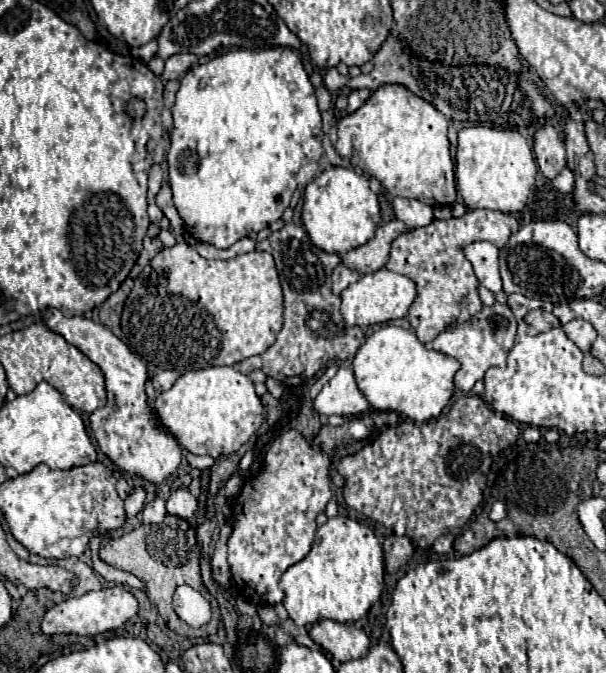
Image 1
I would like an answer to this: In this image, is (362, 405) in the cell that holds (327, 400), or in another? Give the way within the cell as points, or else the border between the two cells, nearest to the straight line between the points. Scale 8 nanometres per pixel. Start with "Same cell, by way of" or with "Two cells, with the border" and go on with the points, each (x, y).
Same cell, by way of (336, 405)

